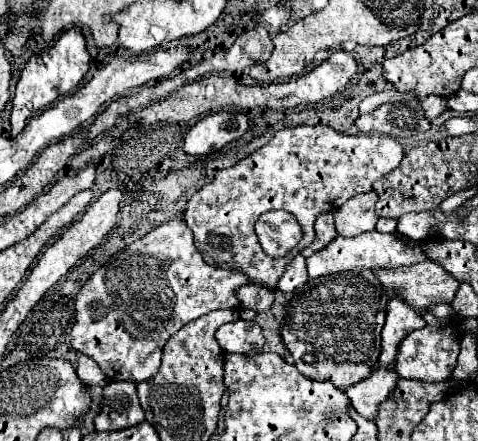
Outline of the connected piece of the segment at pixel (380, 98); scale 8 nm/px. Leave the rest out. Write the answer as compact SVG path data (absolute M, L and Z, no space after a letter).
M381 91L381 93L375 93L375 95L369 95L361 101L359 105L359 113L367 115L371 111L375 111L381 103L387 103L387 101L397 101L397 99L415 99L415 93L399 93L399 91Z

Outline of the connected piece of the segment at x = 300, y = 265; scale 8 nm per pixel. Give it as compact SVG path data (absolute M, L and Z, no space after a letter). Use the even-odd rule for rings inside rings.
M297 255L289 263L289 267L285 269L283 277L279 279L277 289L283 291L283 293L291 293L291 291L303 287L307 281L309 281L309 275L307 275L307 267L305 267L305 257L303 255Z

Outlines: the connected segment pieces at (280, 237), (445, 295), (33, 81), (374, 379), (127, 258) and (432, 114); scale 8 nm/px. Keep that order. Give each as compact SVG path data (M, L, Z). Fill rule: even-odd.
M267 211L259 217L255 231L263 251L275 259L285 257L303 239L301 225L289 211Z
M419 263L393 271L377 271L379 281L397 291L413 309L423 311L435 301L451 303L459 283L437 263Z
M79 29L65 31L55 41L53 47L47 47L41 51L41 55L31 57L31 61L25 65L25 69L21 71L21 77L17 81L17 91L15 91L15 99L13 99L13 111L11 111L11 135L9 137L17 137L23 131L27 119L31 119L37 111L49 107L61 95L69 95L79 85L79 81L85 77L87 71L89 71L89 53L87 53L85 39L83 39Z
M377 369L371 373L369 379L363 379L361 383L355 383L345 393L349 395L355 411L363 415L369 421L375 421L379 405L383 399L387 399L397 385L399 375L393 369Z
M183 215L155 227L143 239L135 241L127 249L115 253L107 265L103 265L77 295L75 317L75 349L91 357L111 381L141 383L151 379L161 365L163 347L167 339L177 333L189 321L215 311L233 309L237 305L235 289L245 285L247 277L241 273L225 271L221 267L207 265L201 253L193 245L193 233L183 221Z
M429 95L425 101L421 101L421 107L427 111L429 121L435 121L437 117L441 117L447 109L447 99L439 97L439 95Z

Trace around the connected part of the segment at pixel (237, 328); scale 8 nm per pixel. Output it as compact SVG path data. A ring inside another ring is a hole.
M235 321L225 323L217 329L217 341L223 351L227 353L255 353L263 347L265 339L261 333L261 327L255 321Z

